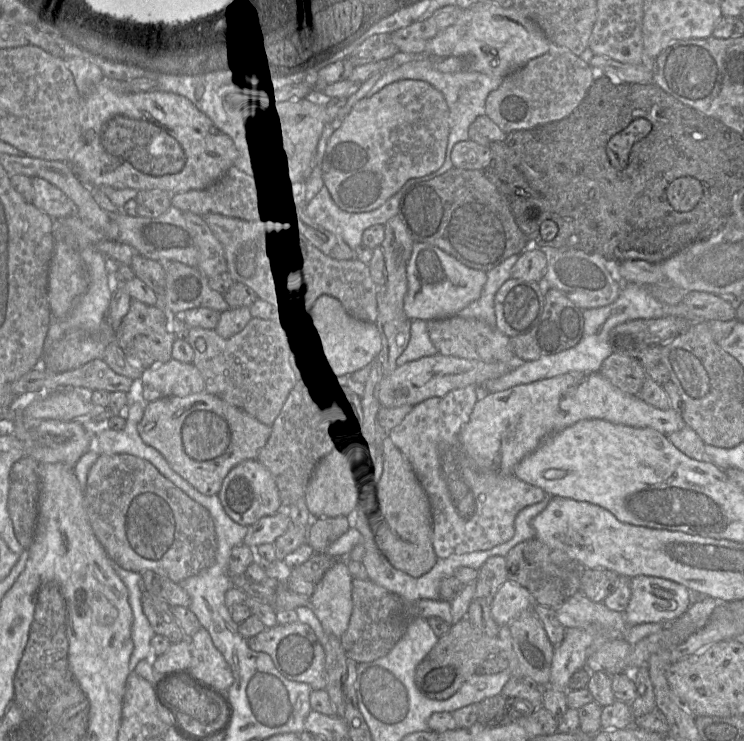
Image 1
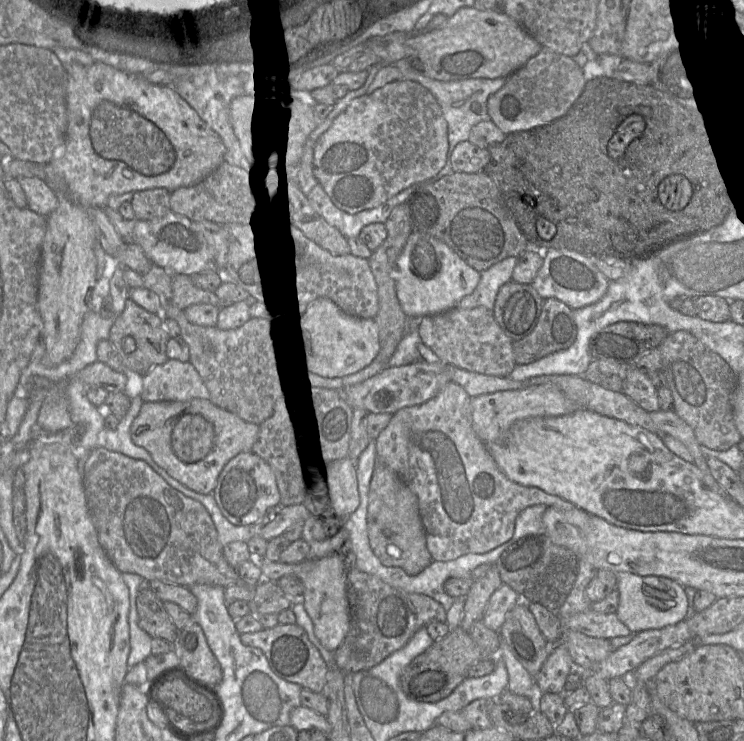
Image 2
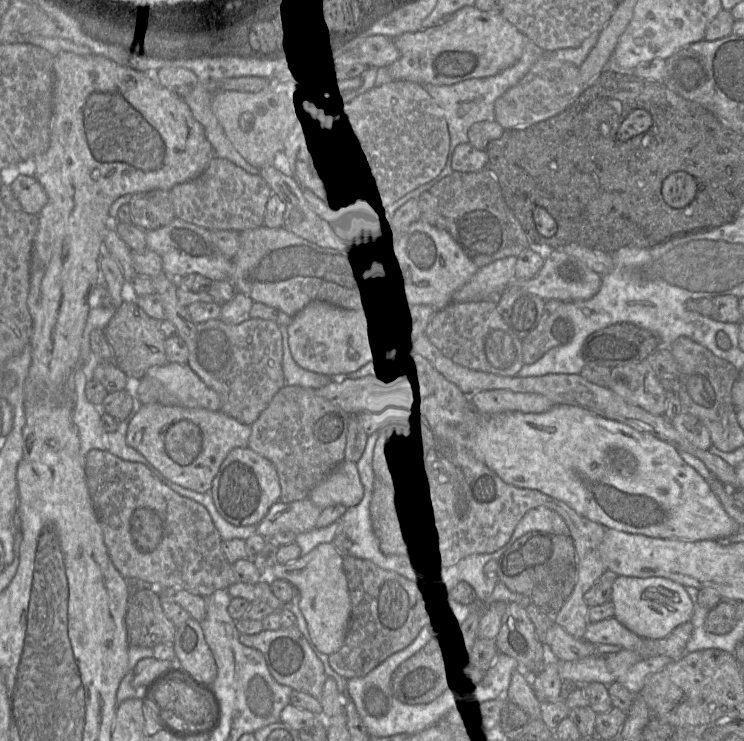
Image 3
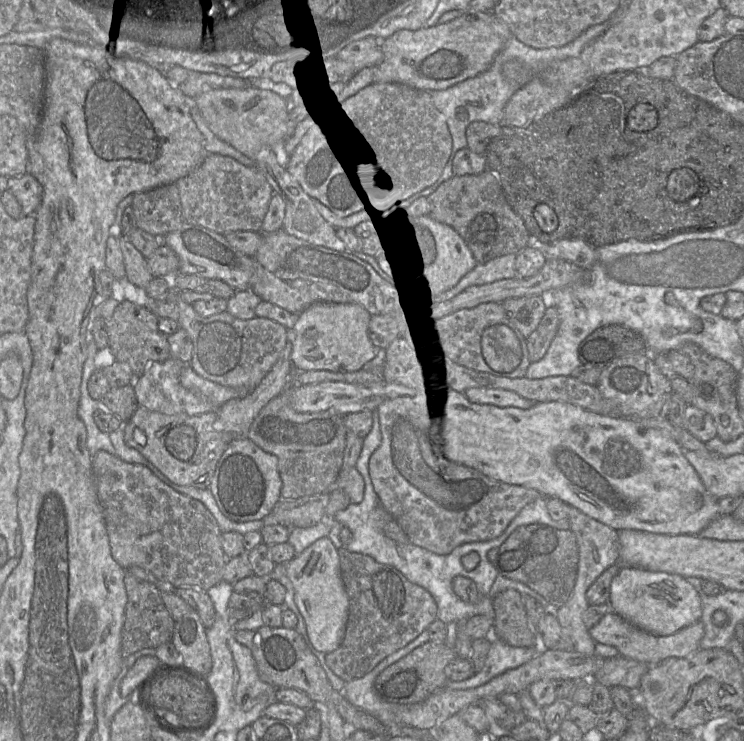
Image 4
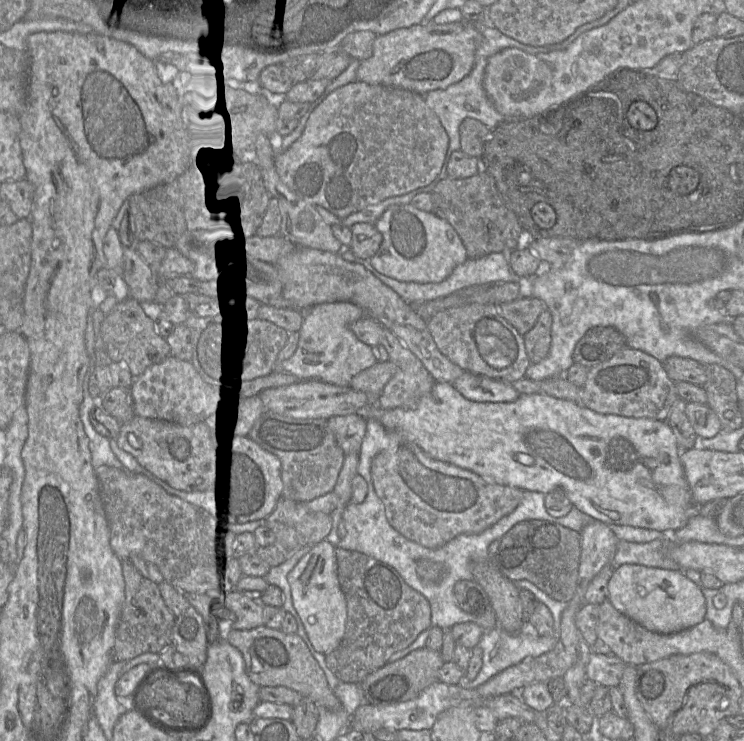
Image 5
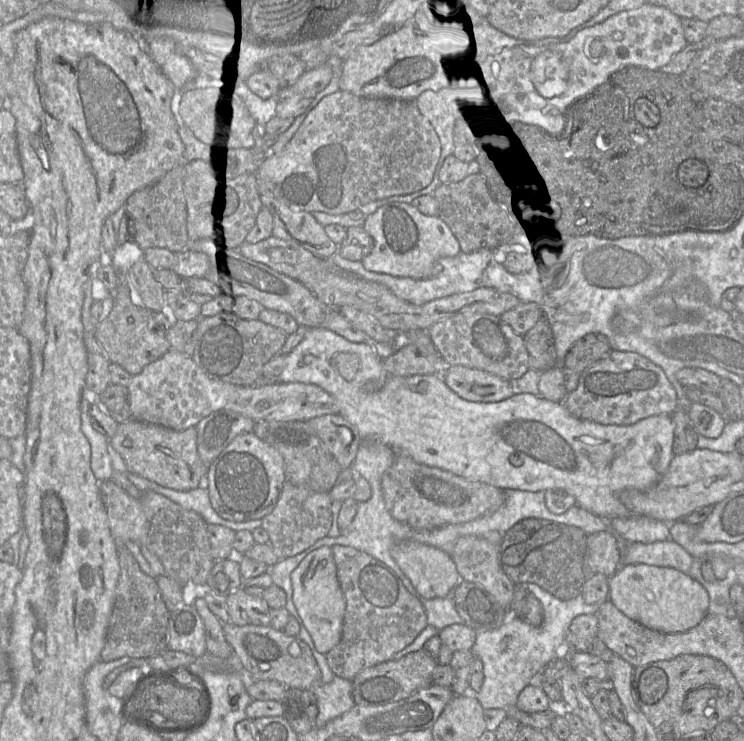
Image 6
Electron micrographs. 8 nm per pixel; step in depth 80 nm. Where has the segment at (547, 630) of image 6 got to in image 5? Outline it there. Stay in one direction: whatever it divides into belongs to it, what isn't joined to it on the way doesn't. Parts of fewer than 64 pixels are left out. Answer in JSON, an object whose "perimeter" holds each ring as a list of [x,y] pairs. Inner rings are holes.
{"perimeter":[[[522,580],[513,583],[516,587],[523,588],[524,590],[532,593],[533,596],[537,597],[552,611],[551,615],[554,621],[555,635],[551,637],[539,636],[528,622],[525,622],[522,631],[518,634],[509,634],[498,627],[490,631],[484,631],[484,634],[478,643],[478,646],[483,651],[483,665],[477,677],[473,681],[462,683],[462,686],[466,688],[476,688],[507,668],[520,664],[525,658],[538,657],[547,652],[557,650],[560,647],[560,621],[562,612],[566,608],[567,604],[552,599],[529,581]]]}

